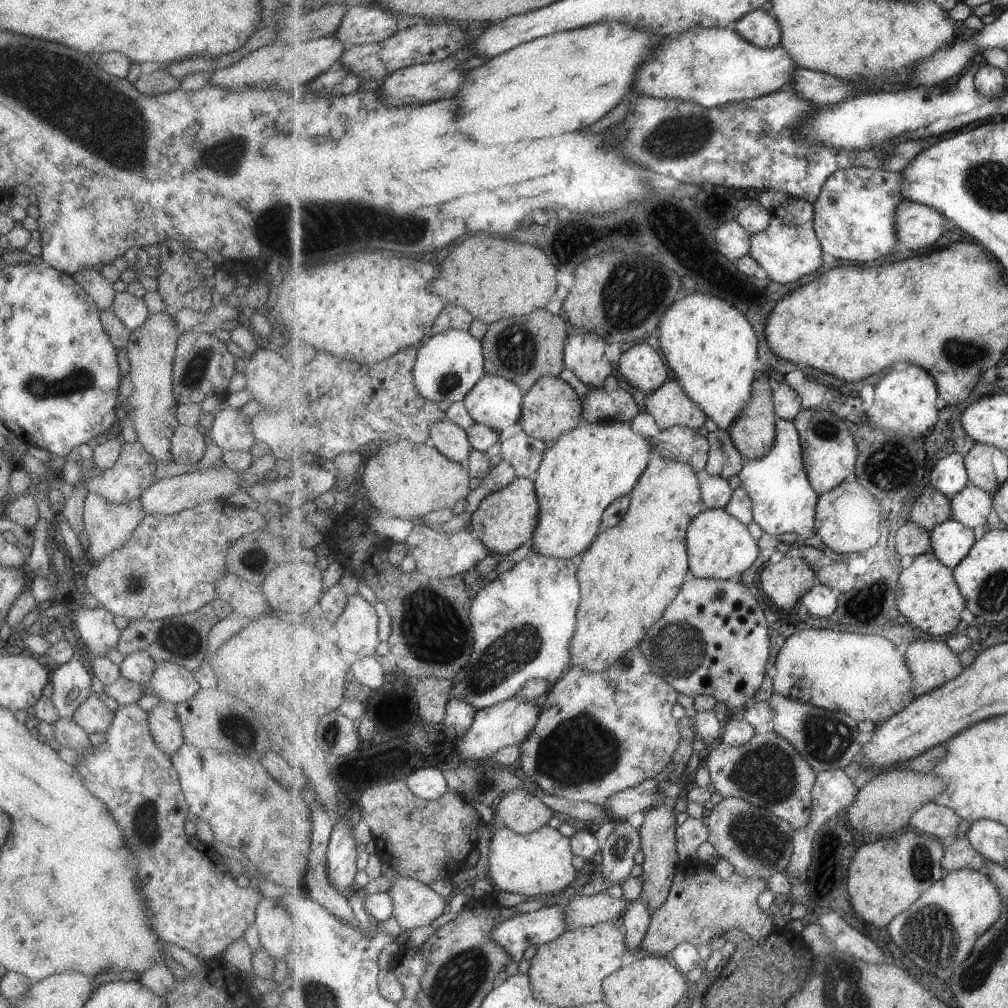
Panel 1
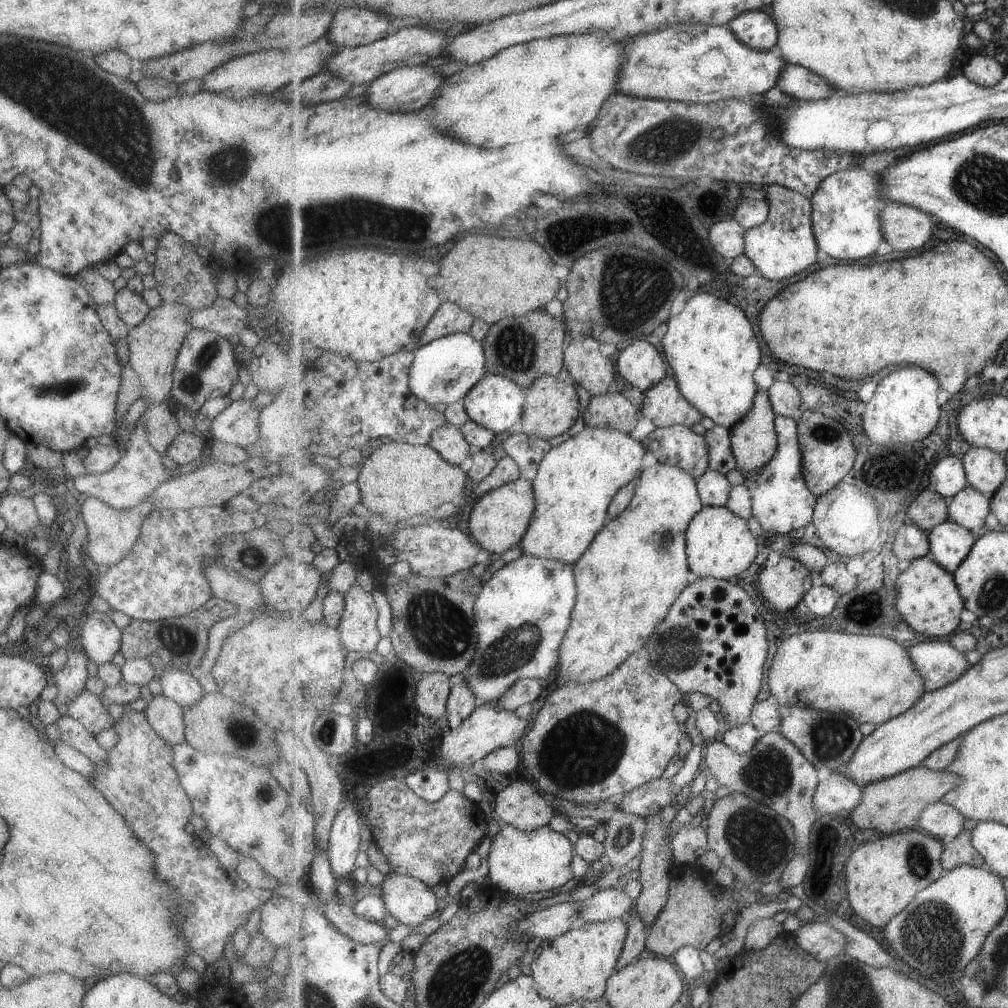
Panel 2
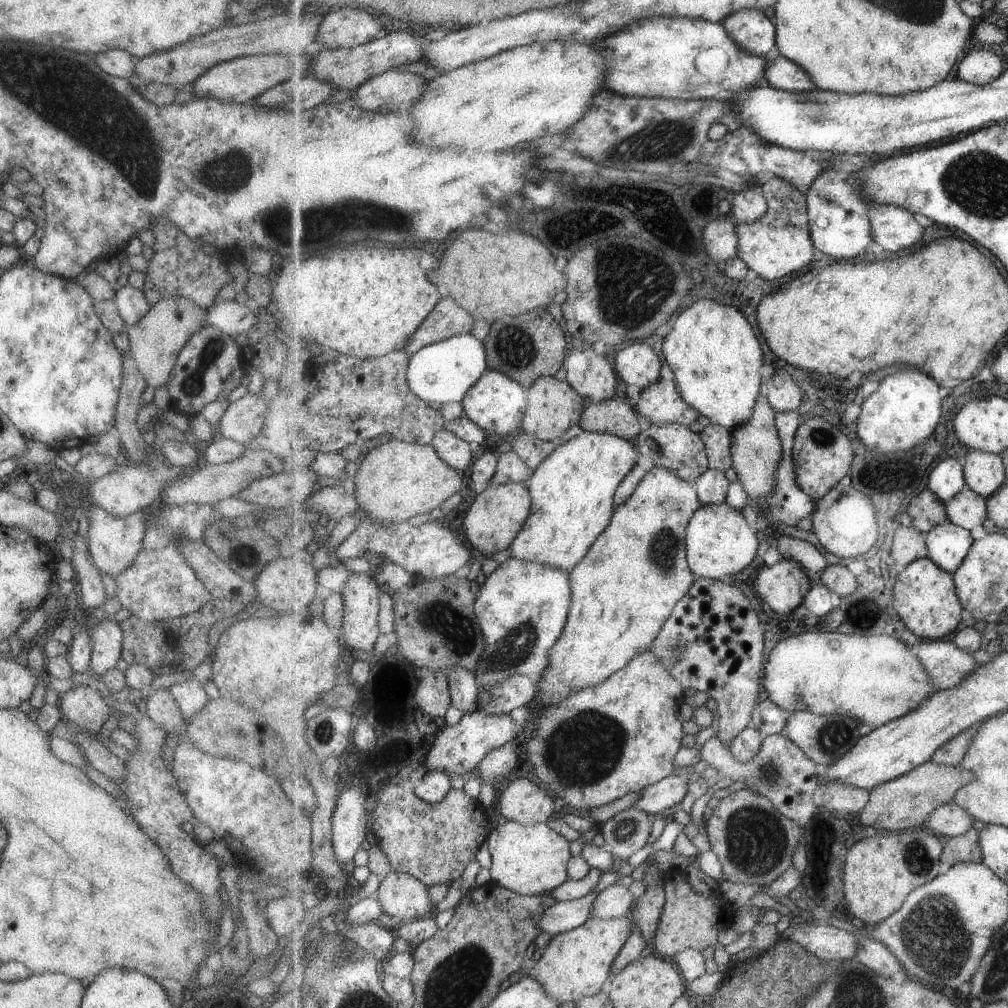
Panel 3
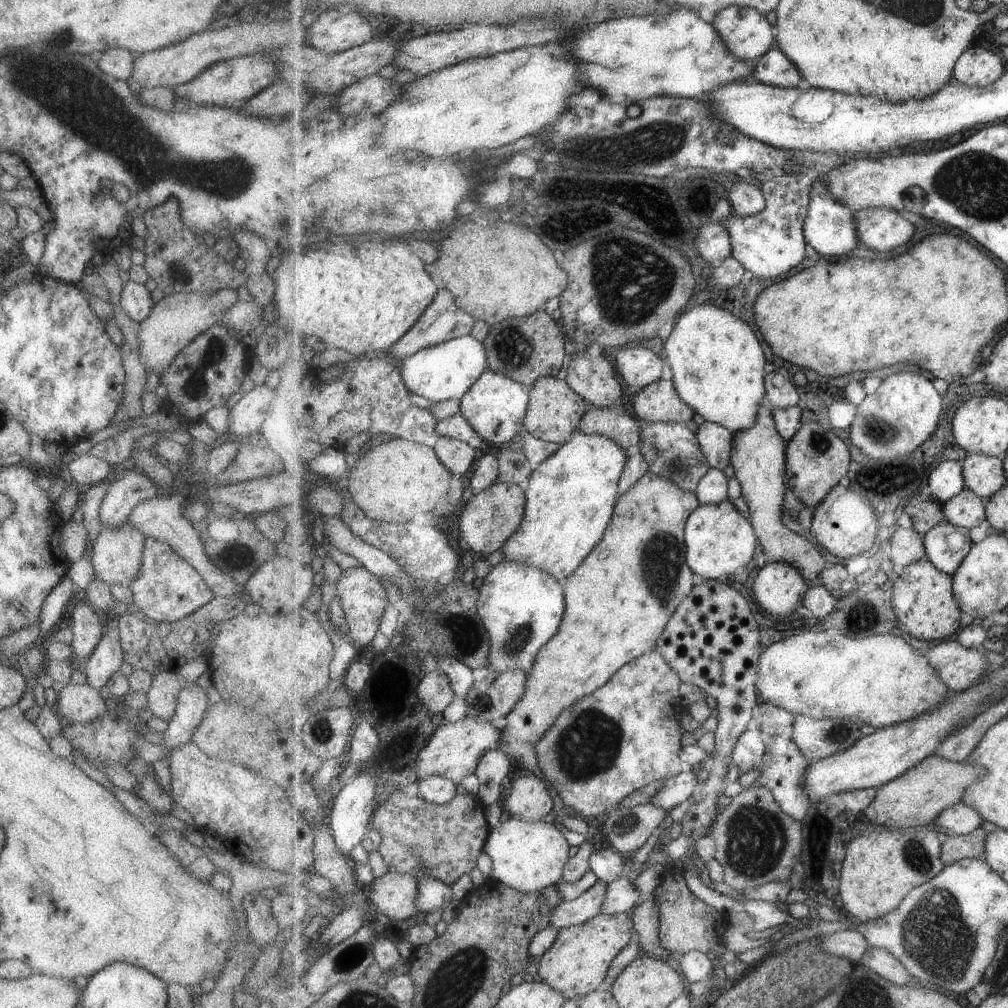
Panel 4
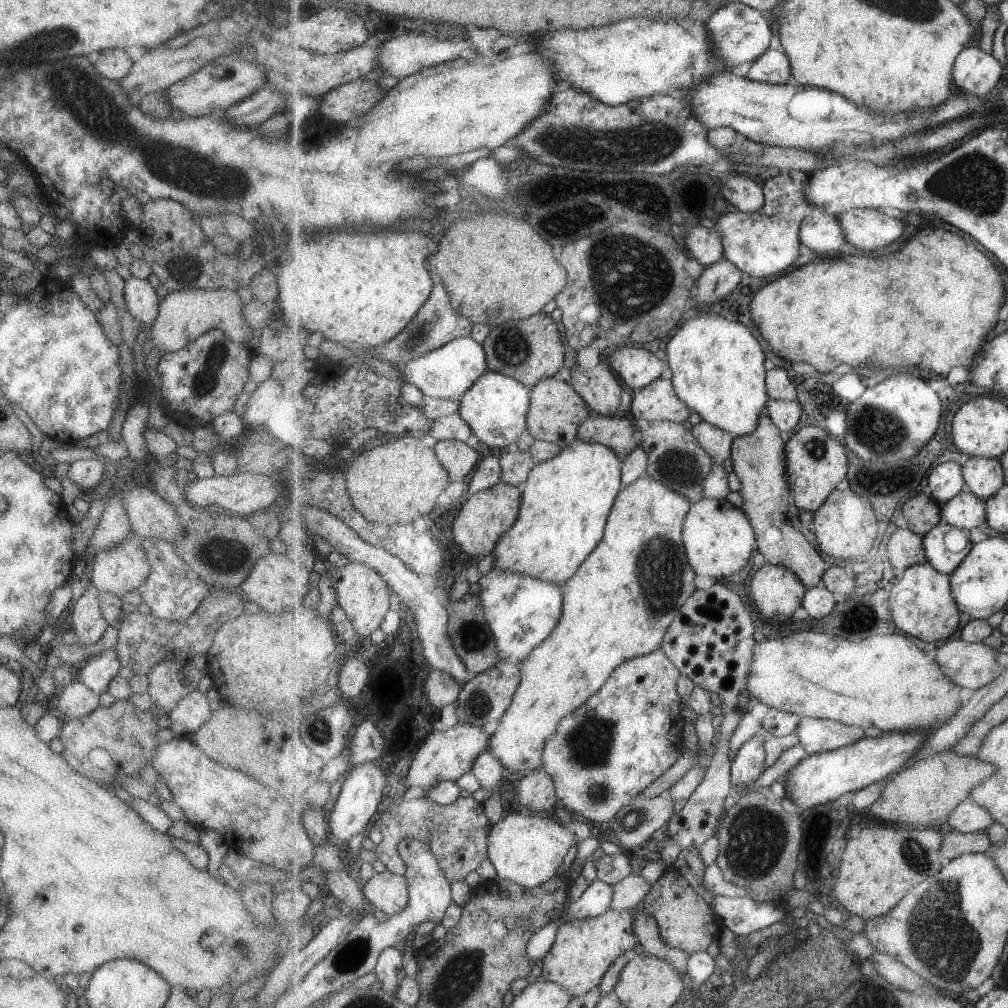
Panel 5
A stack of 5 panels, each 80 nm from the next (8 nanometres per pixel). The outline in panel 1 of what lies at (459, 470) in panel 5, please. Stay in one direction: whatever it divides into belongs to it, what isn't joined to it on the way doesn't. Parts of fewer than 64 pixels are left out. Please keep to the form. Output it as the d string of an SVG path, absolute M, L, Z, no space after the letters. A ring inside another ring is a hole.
M451 420L433 424L430 438L429 446L438 448L449 460L460 463L470 458L472 446L468 432Z

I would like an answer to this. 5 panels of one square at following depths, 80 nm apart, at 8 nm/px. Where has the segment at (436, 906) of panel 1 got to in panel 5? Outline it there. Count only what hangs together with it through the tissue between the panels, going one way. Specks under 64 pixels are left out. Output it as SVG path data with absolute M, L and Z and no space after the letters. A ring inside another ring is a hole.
M386 870L375 873L364 885L363 892L376 909L390 917L406 907L410 899L409 885L405 875L396 875Z

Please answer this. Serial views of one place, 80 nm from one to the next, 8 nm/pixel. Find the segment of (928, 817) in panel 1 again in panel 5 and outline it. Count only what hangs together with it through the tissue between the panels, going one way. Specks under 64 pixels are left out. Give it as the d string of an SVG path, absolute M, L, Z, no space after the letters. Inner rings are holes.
M973 799L963 801L945 821L943 828L951 828L962 833L986 831L996 818L987 807L977 804Z

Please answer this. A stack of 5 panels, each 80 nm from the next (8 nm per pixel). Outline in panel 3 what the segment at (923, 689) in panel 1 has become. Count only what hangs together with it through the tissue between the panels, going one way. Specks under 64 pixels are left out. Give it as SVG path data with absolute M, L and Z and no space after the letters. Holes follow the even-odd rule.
M936 640L919 645L918 657L927 667L937 690L958 687L979 665L955 642Z

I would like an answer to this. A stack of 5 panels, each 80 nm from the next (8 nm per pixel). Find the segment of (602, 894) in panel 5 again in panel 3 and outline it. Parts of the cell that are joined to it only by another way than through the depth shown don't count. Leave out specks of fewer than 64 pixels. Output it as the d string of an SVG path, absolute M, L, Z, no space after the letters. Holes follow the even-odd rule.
M617 868L611 873L603 873L599 884L589 894L572 901L557 901L543 913L538 925L543 932L555 936L585 924L593 917L595 899L621 876L623 874Z

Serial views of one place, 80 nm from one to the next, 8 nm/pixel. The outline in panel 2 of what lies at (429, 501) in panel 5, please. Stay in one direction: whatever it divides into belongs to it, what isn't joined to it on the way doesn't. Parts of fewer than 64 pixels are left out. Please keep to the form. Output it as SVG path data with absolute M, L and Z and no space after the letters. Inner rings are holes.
M391 441L369 455L355 482L362 492L362 504L376 516L392 523L402 523L413 516L431 515L445 502L462 497L468 473L447 462L431 445Z

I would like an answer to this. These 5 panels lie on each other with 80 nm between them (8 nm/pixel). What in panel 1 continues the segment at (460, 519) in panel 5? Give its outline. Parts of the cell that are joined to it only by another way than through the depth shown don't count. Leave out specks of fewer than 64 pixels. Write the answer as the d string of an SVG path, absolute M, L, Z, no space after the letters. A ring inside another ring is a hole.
M518 476L509 486L483 499L473 513L470 524L473 532L487 545L491 554L501 558L533 540L539 513L540 502L535 481Z

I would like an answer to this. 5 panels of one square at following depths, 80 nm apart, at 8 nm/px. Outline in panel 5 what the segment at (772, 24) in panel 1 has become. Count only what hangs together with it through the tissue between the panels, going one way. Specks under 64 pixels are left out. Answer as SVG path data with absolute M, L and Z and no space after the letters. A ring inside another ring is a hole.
M733 2L712 16L707 22L706 27L712 39L712 54L718 57L727 68L753 62L765 51L769 50L771 44L771 25L770 22L759 9L753 8L742 2Z

